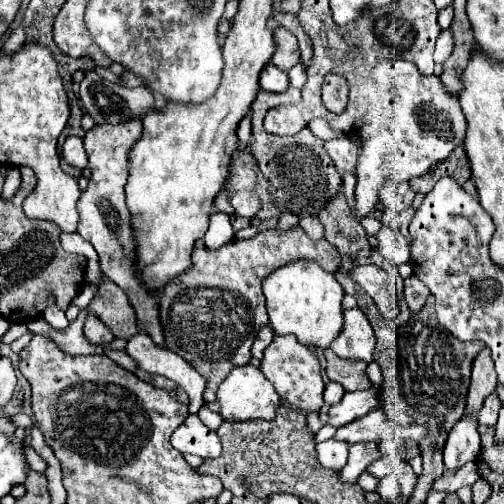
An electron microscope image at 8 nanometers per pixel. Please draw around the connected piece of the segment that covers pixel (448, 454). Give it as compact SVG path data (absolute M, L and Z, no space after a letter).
M462 416L452 428L444 444L444 468L458 470L466 462L474 462L480 454L480 434L476 416Z

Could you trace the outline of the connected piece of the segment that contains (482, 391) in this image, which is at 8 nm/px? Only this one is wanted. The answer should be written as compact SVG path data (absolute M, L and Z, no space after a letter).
M484 348L472 364L472 384L470 384L470 390L468 390L464 414L478 414L484 398L490 392L494 392L494 388L496 388L496 370L494 370L490 350Z

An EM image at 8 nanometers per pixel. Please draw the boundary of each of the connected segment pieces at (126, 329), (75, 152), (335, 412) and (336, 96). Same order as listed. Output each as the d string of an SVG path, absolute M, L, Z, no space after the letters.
M106 280L92 302L88 304L88 314L94 314L104 322L104 326L114 334L114 338L130 340L138 328L136 328L136 316L134 308L128 302L128 296L122 288Z
M78 136L66 138L66 142L64 142L64 146L62 146L62 154L64 154L64 160L66 160L70 166L74 166L74 168L80 170L86 168L88 156L86 152L84 152L82 138L78 138Z
M370 388L364 392L348 392L340 404L334 404L328 412L328 424L340 428L360 416L364 416L366 412L370 412L372 408L380 406L380 388Z
M328 74L322 84L322 100L330 112L344 112L348 102L348 84L342 76Z

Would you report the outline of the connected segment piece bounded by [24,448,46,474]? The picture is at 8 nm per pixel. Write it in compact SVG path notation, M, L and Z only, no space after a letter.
M24 448L24 456L28 456L28 466L40 474L44 474L46 470L46 462L32 450L32 448Z

